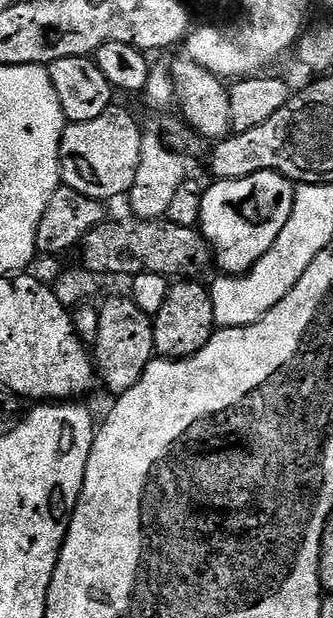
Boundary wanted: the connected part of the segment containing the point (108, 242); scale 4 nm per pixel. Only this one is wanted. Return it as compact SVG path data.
M126 217L120 223L104 221L84 237L82 266L94 275L127 275L141 273L164 275L168 281L195 281L213 267L213 252L203 232L195 227L177 225L158 219Z

